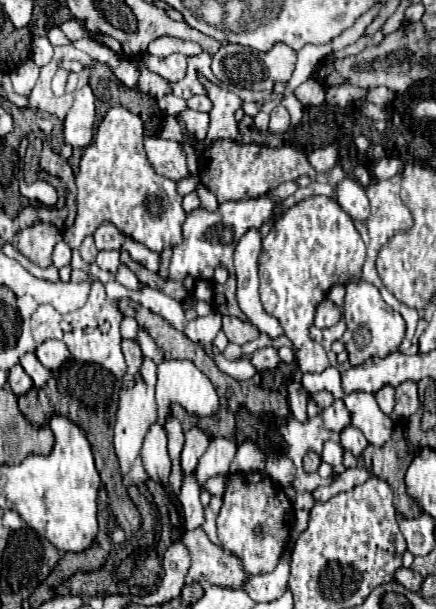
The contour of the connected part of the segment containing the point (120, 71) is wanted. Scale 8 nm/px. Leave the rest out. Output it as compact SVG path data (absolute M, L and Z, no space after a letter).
M120 60L120 64L114 68L114 76L128 88L136 90L138 88L138 78L140 78L140 70L130 64L128 60Z

